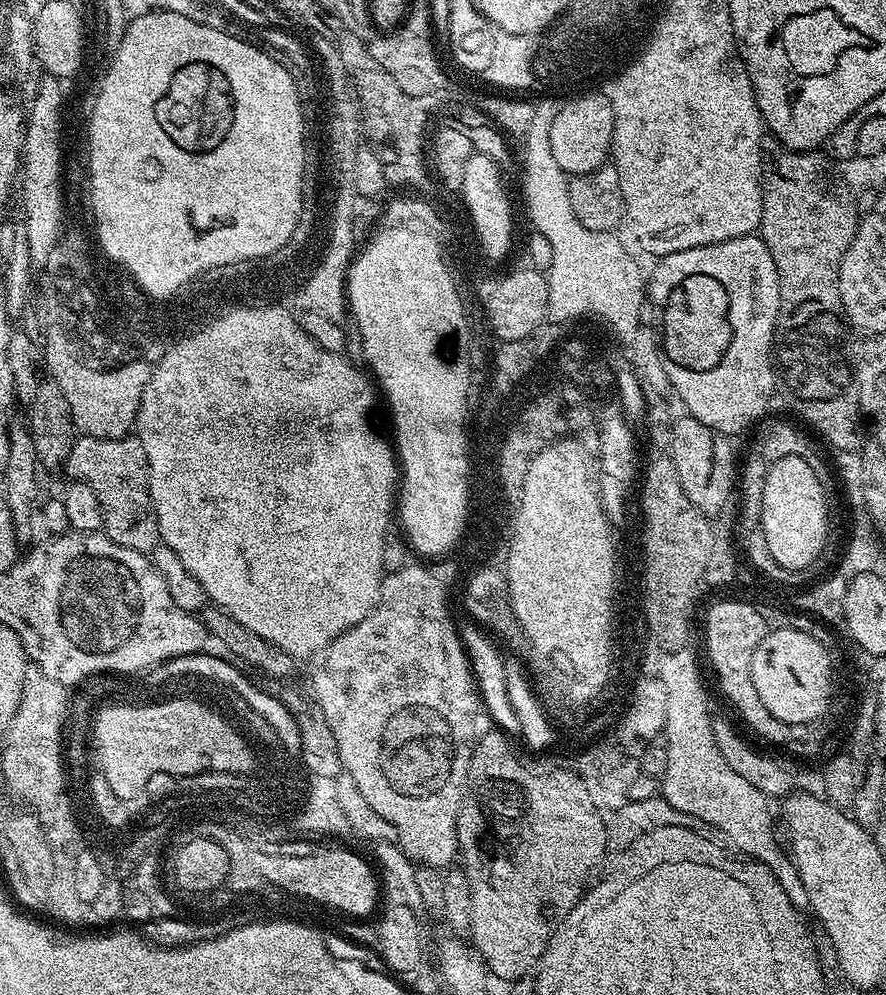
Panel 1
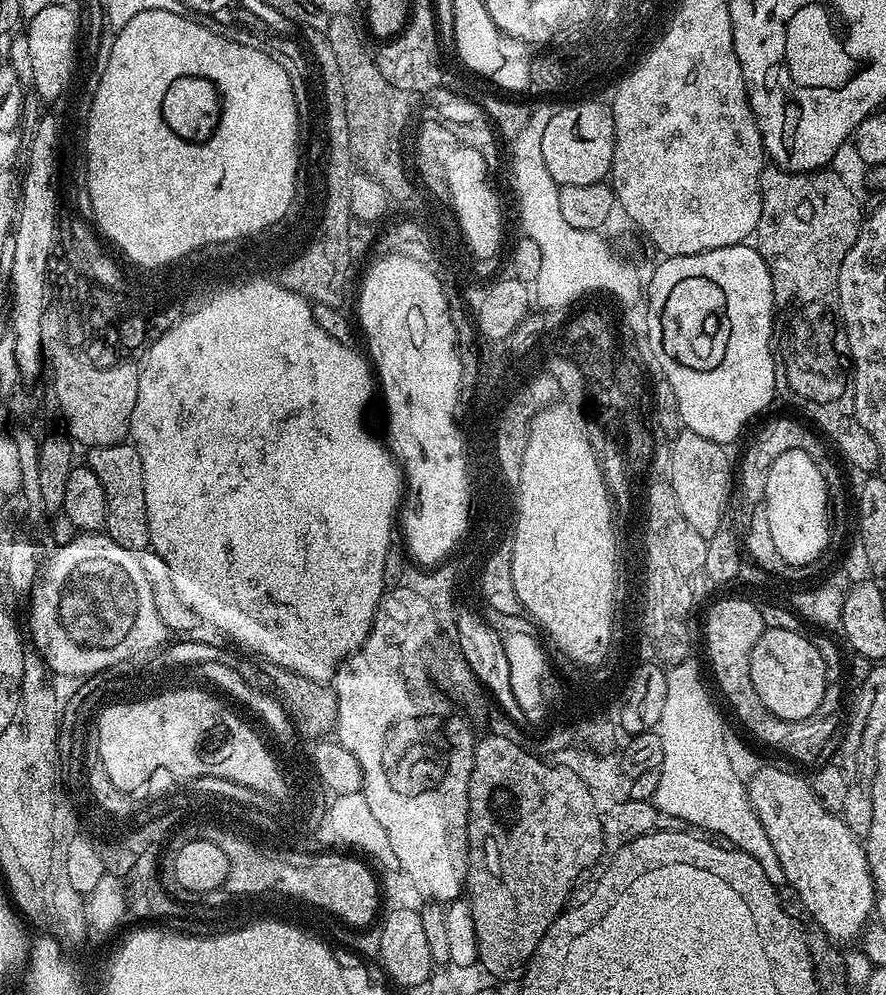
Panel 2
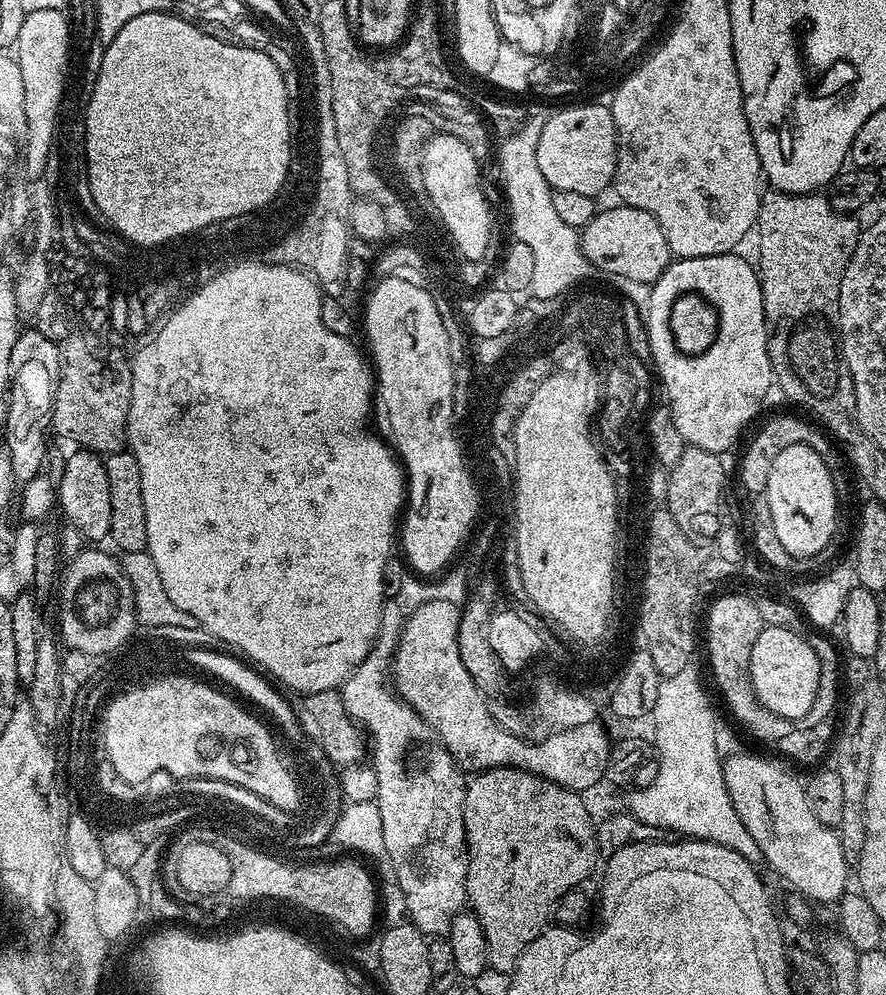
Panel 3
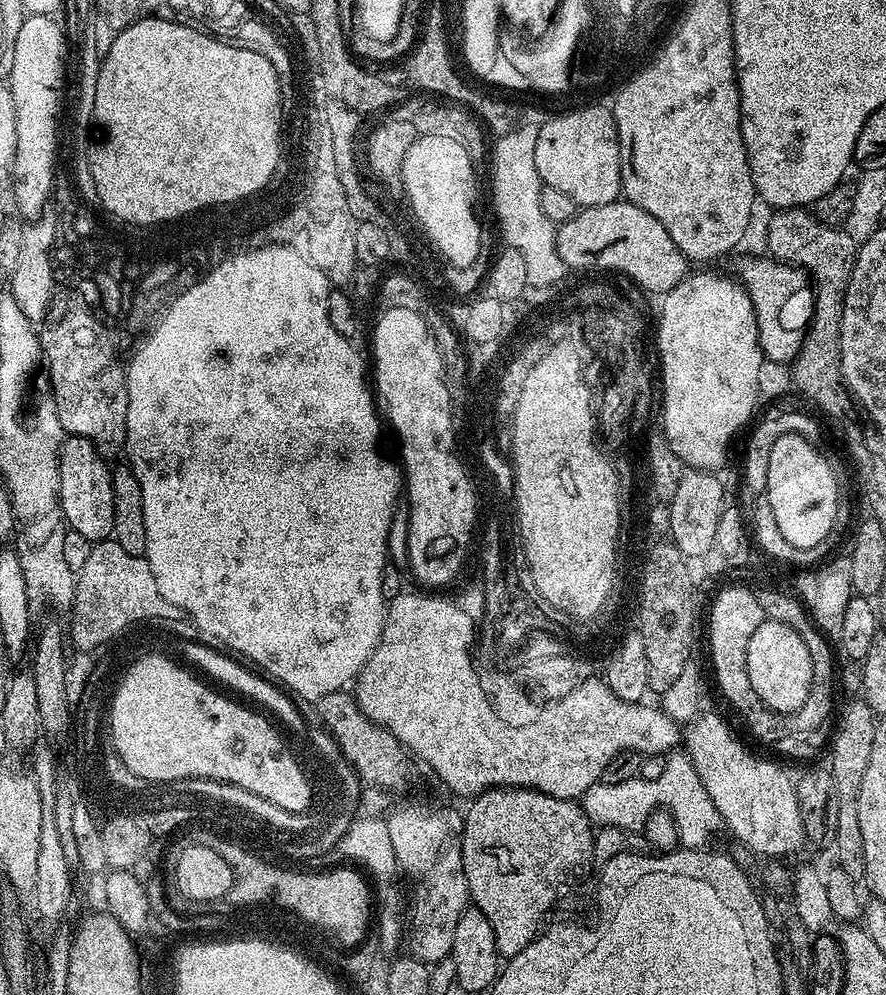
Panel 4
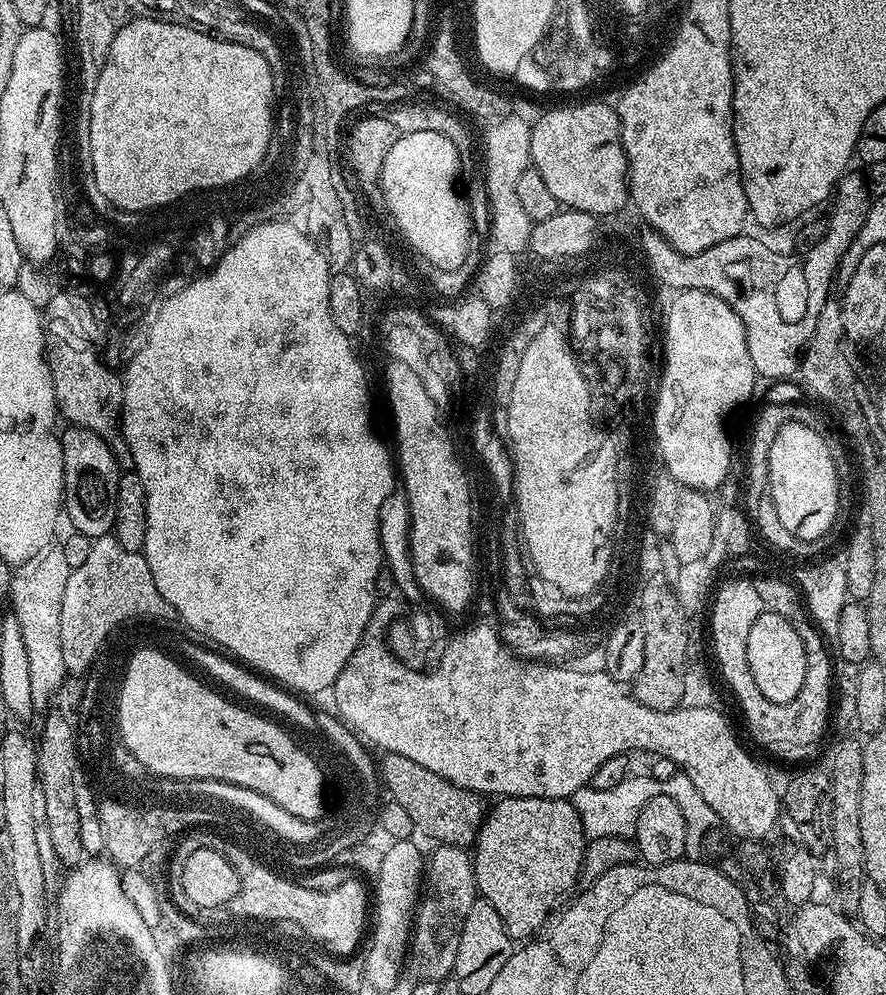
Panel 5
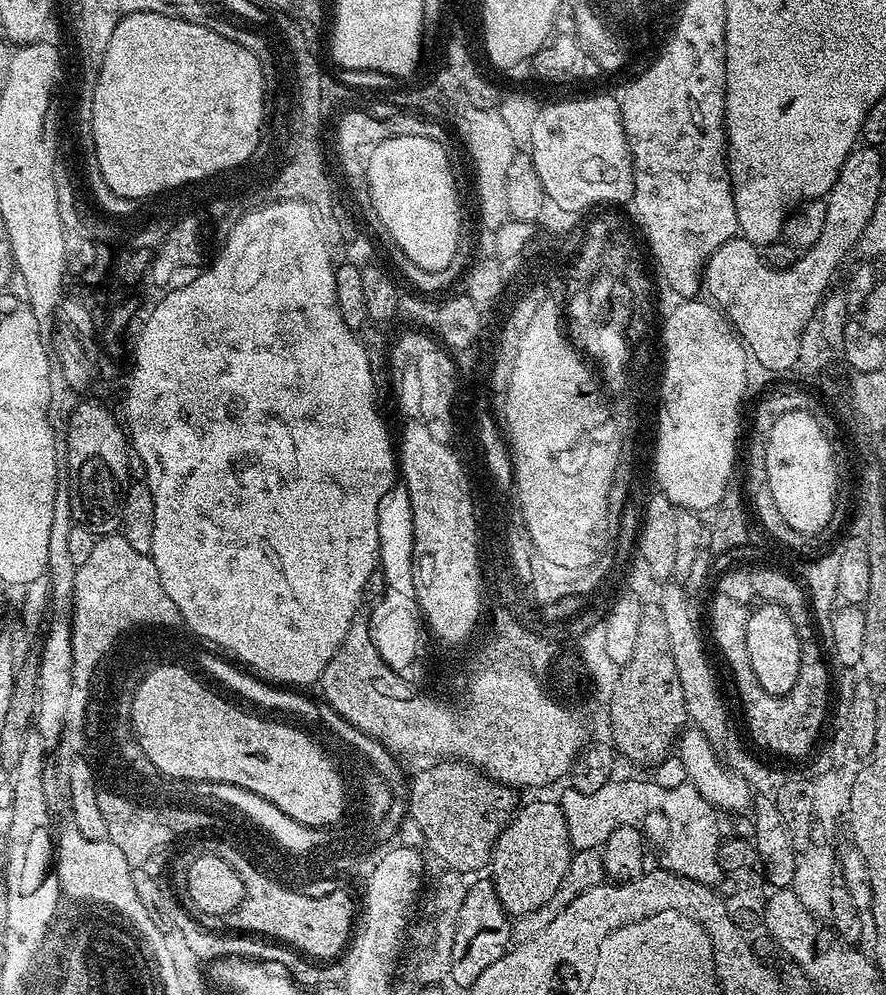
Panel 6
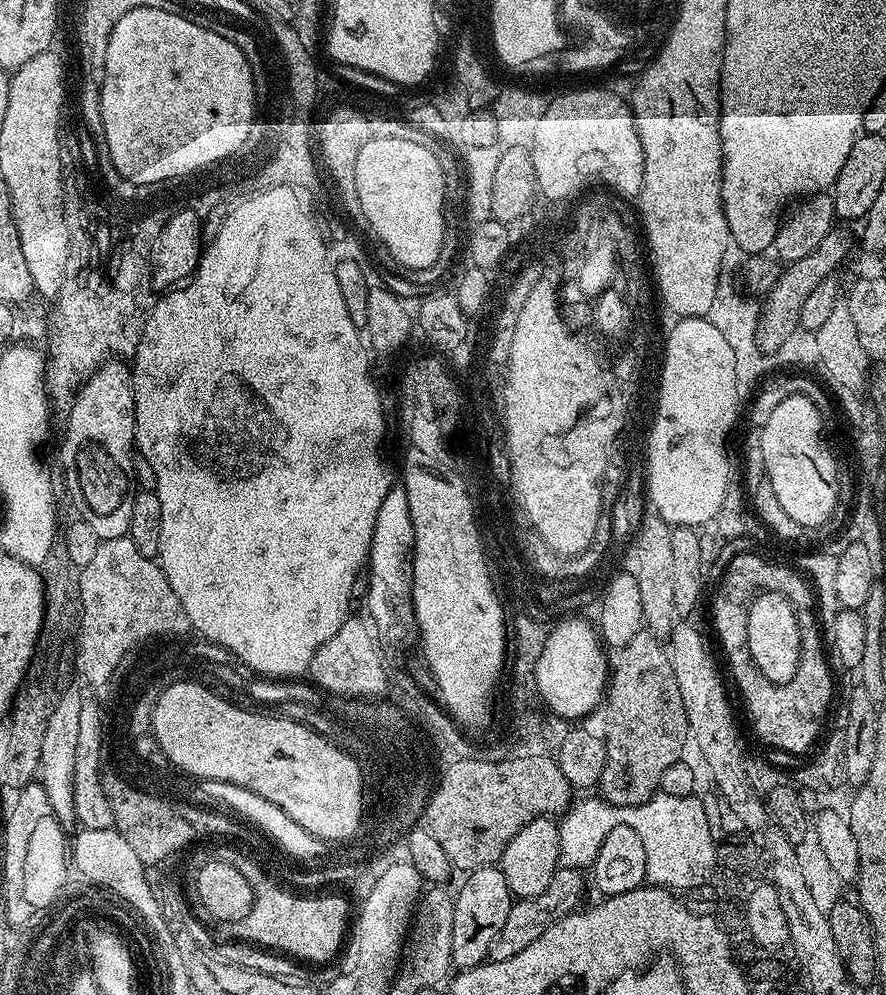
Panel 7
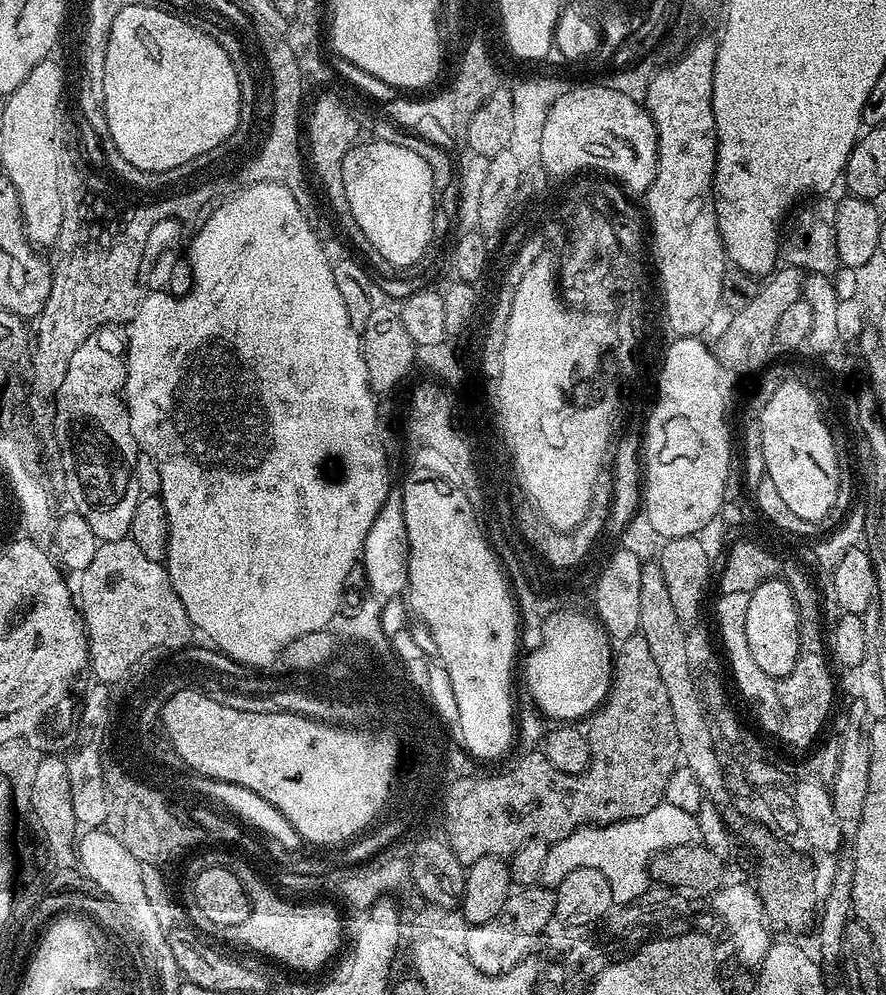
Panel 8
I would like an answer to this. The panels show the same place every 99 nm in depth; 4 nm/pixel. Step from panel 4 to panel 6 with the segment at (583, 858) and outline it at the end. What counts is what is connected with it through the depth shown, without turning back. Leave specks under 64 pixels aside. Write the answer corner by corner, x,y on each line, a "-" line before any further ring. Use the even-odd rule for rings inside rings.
555,799
532,800
523,808
524,805
502,830
498,842
492,847
490,861
492,885
496,888
504,911
513,917
525,916
538,910
540,906
546,906
544,900
551,896
553,888
562,886
562,878
566,878
566,870
574,855
574,849
570,842
570,830
566,826
566,814
560,809
560,805

